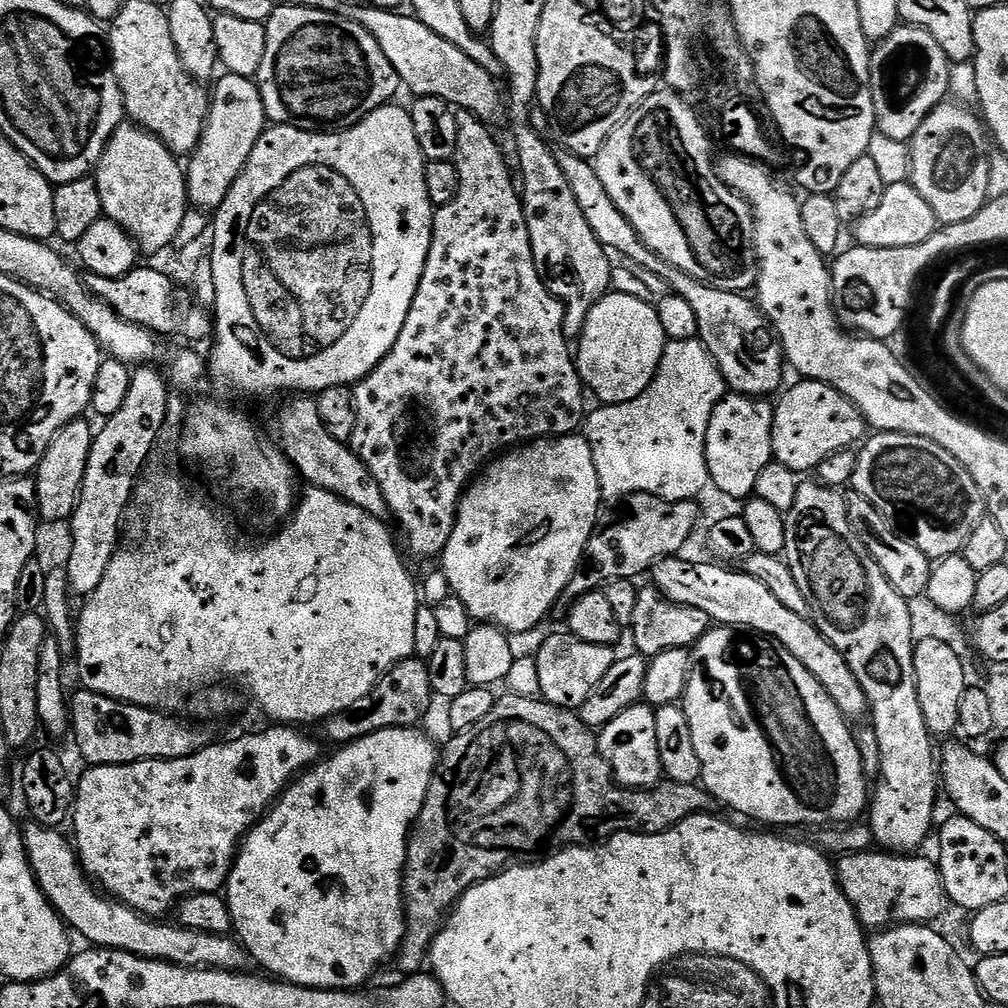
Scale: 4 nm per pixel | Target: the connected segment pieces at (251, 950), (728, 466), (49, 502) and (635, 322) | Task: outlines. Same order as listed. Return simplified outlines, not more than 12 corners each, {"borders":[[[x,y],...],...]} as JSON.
{"borders":[[[415,727],[300,773],[222,889],[265,973],[356,990],[404,937]],[[725,394],[704,454],[713,489],[743,502],[773,463],[773,405]],[[72,420],[36,467],[41,521],[71,521],[94,428]],[[609,291],[574,348],[601,405],[650,386],[669,333],[653,305]]]}

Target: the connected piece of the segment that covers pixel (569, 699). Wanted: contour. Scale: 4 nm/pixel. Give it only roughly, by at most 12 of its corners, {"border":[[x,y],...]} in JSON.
{"border":[[548,636],[540,696],[578,710],[618,659],[607,644]]}

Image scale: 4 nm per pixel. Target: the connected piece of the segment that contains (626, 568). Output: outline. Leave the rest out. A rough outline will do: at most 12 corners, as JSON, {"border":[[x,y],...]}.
{"border":[[635,492],[593,528],[571,602],[675,557],[696,500]]}

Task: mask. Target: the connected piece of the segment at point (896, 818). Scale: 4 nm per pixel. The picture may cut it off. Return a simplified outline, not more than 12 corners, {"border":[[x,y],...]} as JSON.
{"border":[[801,483],[782,556],[868,699],[872,839],[933,835],[912,612],[839,491]]}

